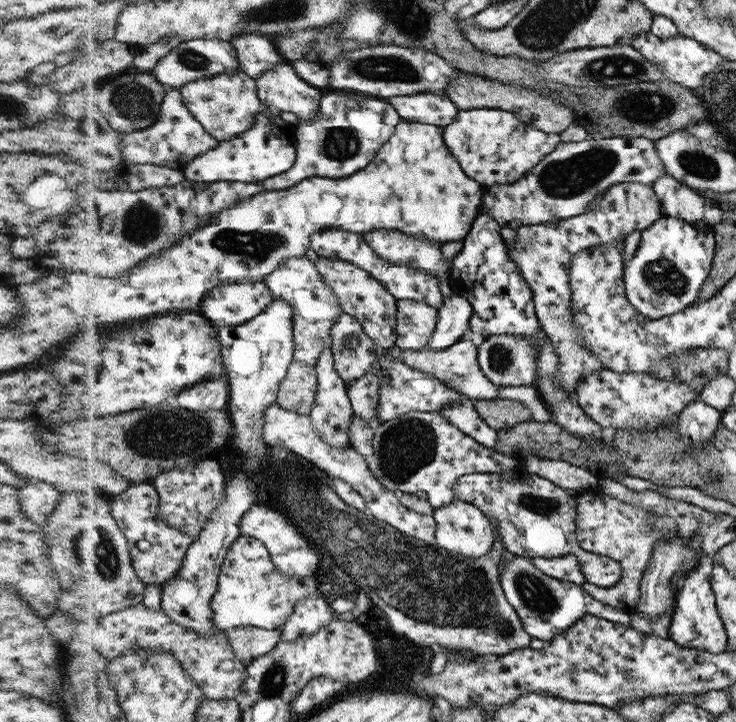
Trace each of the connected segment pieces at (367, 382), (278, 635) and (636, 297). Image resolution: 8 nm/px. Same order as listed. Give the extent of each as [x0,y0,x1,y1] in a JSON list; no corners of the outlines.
[[347,373,380,427],[223,626,284,665],[624,216,717,320]]

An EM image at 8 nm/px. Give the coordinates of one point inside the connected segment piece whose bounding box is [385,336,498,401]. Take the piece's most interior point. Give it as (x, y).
(458, 367)

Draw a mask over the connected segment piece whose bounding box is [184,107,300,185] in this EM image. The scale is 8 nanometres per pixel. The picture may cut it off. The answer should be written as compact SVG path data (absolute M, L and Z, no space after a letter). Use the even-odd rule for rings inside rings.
M267 107L258 115L256 125L232 141L221 141L218 148L194 159L184 171L187 180L204 185L204 182L222 181L262 183L266 179L288 172L297 163L299 125L286 122L282 109Z

